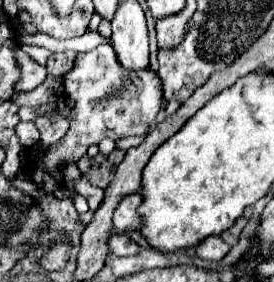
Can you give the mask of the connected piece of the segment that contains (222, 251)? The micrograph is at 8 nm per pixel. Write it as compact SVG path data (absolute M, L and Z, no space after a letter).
M209 236L197 246L197 256L203 260L221 260L231 250L229 244L221 240L221 236Z

